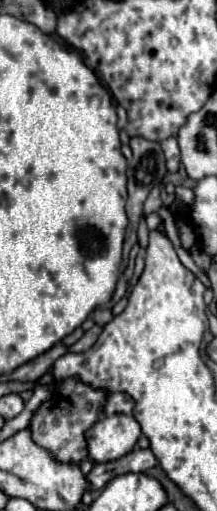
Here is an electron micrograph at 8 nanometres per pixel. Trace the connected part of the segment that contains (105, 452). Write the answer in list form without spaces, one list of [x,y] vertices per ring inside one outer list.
[[[111,415],[97,421],[87,431],[89,459],[107,463],[127,455],[141,435],[141,427],[133,415]]]

